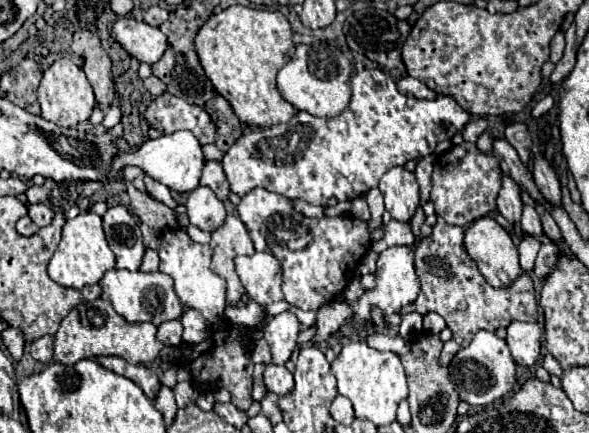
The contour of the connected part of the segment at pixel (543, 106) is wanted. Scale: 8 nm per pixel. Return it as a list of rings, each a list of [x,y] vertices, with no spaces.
[[[548,95],[544,99],[542,99],[540,102],[536,104],[536,106],[532,109],[531,116],[534,119],[539,119],[541,115],[548,112],[554,104],[554,99],[552,96]]]

